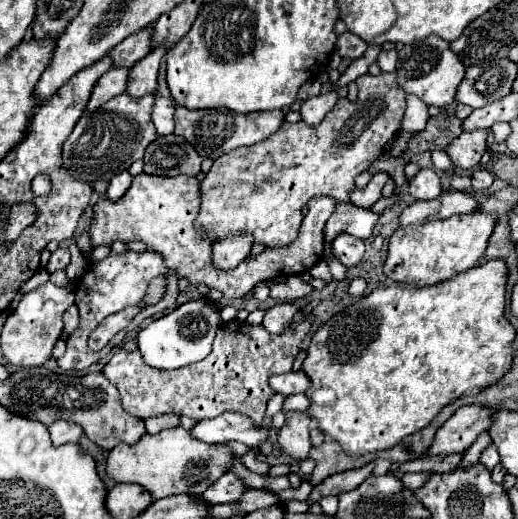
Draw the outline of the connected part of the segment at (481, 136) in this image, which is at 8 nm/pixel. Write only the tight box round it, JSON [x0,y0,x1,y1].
[446,130,488,170]

